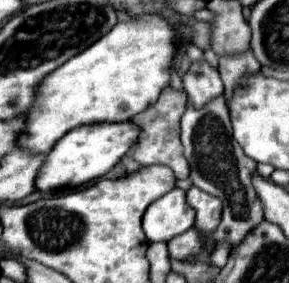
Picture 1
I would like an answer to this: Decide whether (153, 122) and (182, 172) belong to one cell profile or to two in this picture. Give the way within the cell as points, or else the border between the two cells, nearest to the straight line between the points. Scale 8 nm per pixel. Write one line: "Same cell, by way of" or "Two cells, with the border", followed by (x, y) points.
Same cell, by way of (175, 143)

